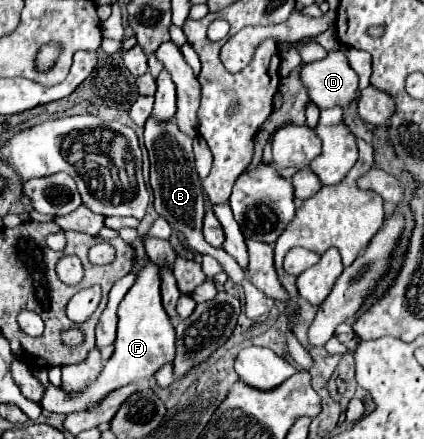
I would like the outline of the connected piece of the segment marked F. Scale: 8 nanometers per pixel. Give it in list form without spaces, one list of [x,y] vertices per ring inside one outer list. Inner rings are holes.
[[[149,263],[137,273],[135,285],[129,289],[129,293],[123,297],[119,303],[119,327],[117,327],[117,341],[115,341],[115,351],[113,355],[105,361],[101,375],[79,395],[71,395],[65,399],[61,395],[61,389],[51,385],[47,381],[47,369],[37,367],[33,369],[35,377],[41,381],[45,387],[41,407],[47,411],[57,411],[57,413],[71,413],[71,411],[83,411],[87,407],[95,407],[109,391],[129,385],[137,379],[151,379],[165,363],[173,361],[175,355],[175,327],[171,323],[171,317],[165,313],[163,303],[161,303],[161,293],[159,293],[159,275],[157,275],[157,265]]]

